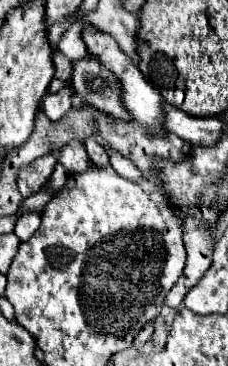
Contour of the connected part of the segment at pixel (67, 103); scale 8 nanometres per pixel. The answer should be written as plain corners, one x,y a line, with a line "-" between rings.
66,82
66,88
58,94
46,94
42,100
42,110
50,118
50,122
60,122
60,118
72,108
72,96
74,90
70,90
70,82

